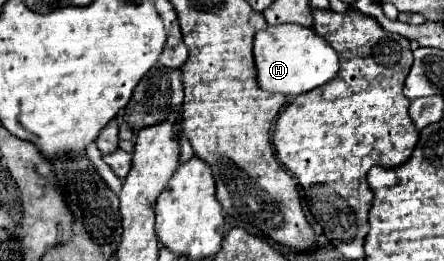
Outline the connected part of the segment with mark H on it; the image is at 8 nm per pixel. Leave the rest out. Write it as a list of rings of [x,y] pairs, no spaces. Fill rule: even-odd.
[[[299,24],[269,26],[267,30],[259,30],[255,34],[253,56],[259,88],[267,92],[281,92],[287,98],[295,98],[321,84],[327,84],[337,76],[339,70],[339,56],[335,50],[311,28]]]

